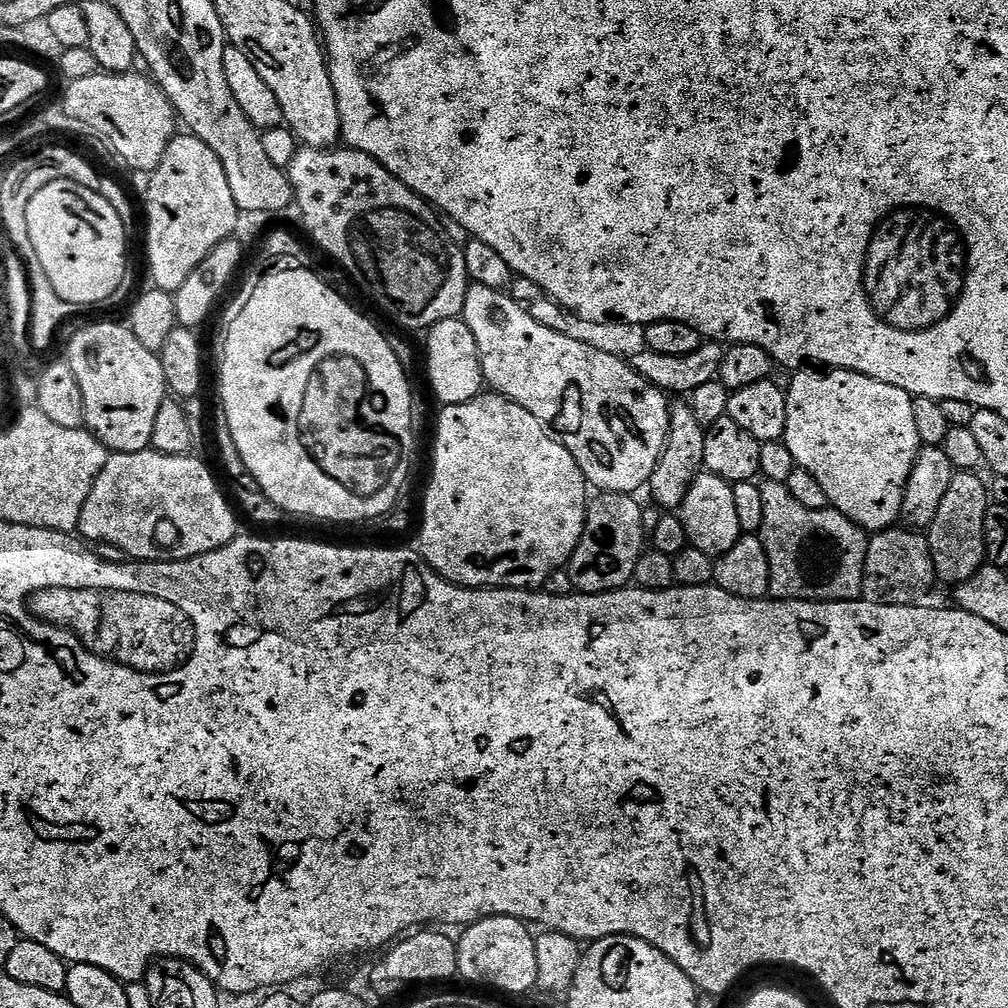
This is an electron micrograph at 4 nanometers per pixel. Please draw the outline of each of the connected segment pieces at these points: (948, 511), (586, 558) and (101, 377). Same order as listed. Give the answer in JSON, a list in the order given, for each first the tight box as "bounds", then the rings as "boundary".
[{"bounds":[926,471,990,586],"boundary":[[[957,471],[950,482],[950,490],[946,490],[946,498],[942,498],[942,506],[938,506],[938,514],[934,514],[934,522],[926,529],[929,552],[933,558],[935,575],[945,580],[949,586],[961,584],[975,572],[979,572],[986,564],[986,542],[984,541],[984,519],[990,503],[990,492],[979,480],[976,472]]]},{"bounds":[566,494,646,593],"boundary":[[[604,494],[601,500],[588,509],[588,520],[584,523],[584,533],[574,550],[566,571],[572,579],[572,587],[577,593],[613,592],[633,583],[634,566],[645,551],[646,533],[642,526],[644,508],[632,494]]]},{"bounds":[66,324,169,453],"boundary":[[[92,324],[84,328],[68,344],[66,363],[74,370],[78,386],[82,386],[82,399],[86,401],[87,431],[104,443],[109,453],[147,452],[152,448],[154,421],[158,406],[169,395],[168,383],[162,370],[162,362],[157,353],[146,350],[138,338],[134,338],[131,327],[120,324]]]}]

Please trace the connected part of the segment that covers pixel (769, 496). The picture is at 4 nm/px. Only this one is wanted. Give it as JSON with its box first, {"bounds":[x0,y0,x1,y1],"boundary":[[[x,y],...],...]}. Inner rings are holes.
{"bounds":[759,481,870,600],"boundary":[[[767,481],[760,484],[760,489],[762,502],[766,502],[766,516],[759,535],[764,541],[770,562],[769,593],[777,600],[857,599],[864,590],[863,574],[870,539],[869,533],[831,506],[822,510],[806,510],[806,506],[794,502],[787,483]]]}

